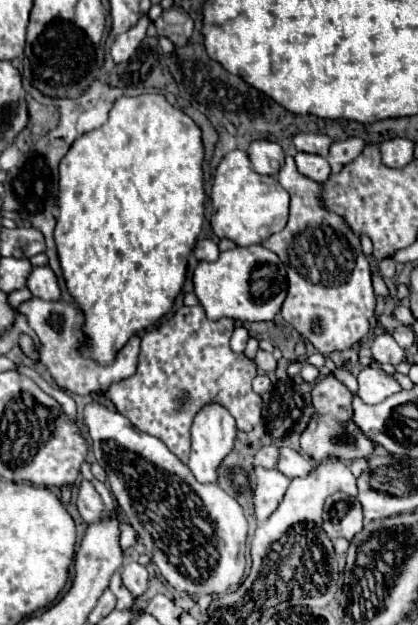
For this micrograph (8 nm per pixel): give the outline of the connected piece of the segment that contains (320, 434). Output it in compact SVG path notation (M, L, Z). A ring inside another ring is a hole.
M330 373L328 377L320 379L314 389L312 389L312 397L314 397L314 407L316 407L316 415L312 417L310 425L306 427L306 431L300 437L300 445L302 451L312 457L314 461L324 461L326 457L334 455L338 459L358 459L358 457L368 457L374 449L374 443L370 439L366 439L366 435L358 429L358 425L354 425L352 421L352 397L350 391Z

